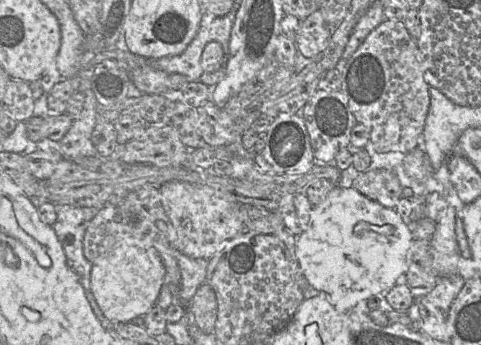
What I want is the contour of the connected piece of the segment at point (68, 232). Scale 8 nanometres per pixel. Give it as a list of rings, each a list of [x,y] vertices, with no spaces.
[[[56,206],[57,219],[52,225],[64,249],[67,261],[78,264],[83,269],[81,284],[85,290],[86,298],[95,314],[101,319],[106,318],[95,301],[90,285],[92,263],[83,253],[83,238],[86,228],[98,212],[96,207]]]

